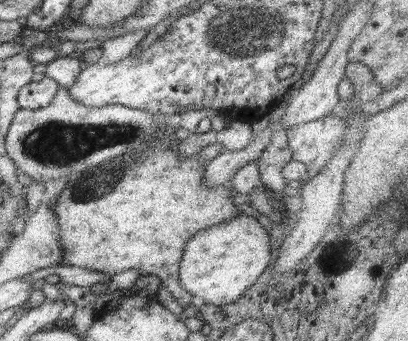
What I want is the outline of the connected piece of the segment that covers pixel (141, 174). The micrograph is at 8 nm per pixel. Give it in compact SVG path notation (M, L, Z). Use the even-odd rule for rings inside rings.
M153 141L149 143L149 152L142 158L121 160L119 157L71 175L52 207L55 221L59 224L58 242L62 249L63 261L58 265L74 265L110 276L126 269L137 269L140 273L159 277L162 286L166 287L184 308L188 305L200 307L203 303L201 298L192 296L179 281L180 261L185 244L199 231L205 231L207 227L219 225L241 213L238 208L235 209L232 188L222 185L204 188L201 185L204 165L207 162L201 162L198 153L179 160L177 146L160 149L151 145Z

